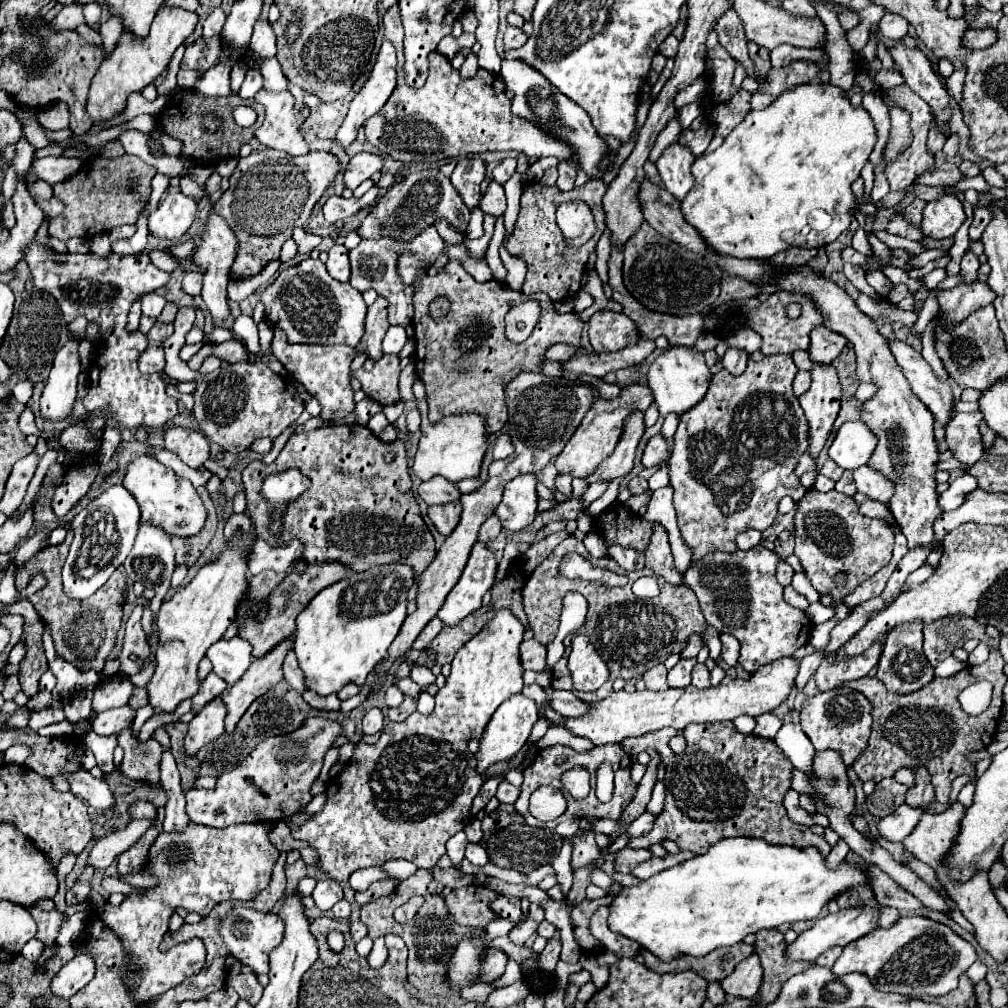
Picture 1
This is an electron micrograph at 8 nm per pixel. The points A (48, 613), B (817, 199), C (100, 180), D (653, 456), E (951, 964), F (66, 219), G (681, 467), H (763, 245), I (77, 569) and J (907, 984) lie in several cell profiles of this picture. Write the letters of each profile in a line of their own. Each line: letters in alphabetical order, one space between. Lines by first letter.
A
B H
C F
D
E J
G
I

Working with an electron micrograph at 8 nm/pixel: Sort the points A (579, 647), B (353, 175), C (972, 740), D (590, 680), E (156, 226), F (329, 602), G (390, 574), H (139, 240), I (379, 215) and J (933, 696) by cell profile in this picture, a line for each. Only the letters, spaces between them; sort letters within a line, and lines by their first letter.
A D
B
C J
E
F G
H
I

